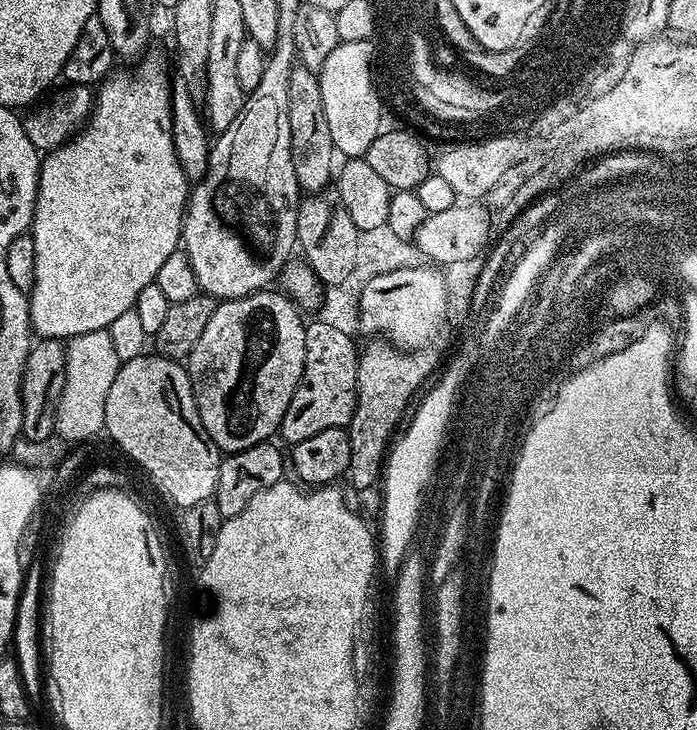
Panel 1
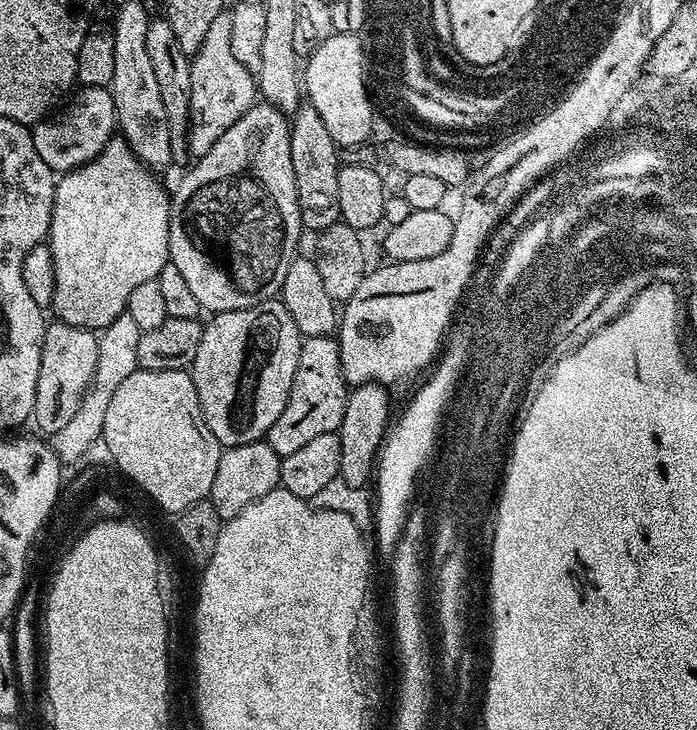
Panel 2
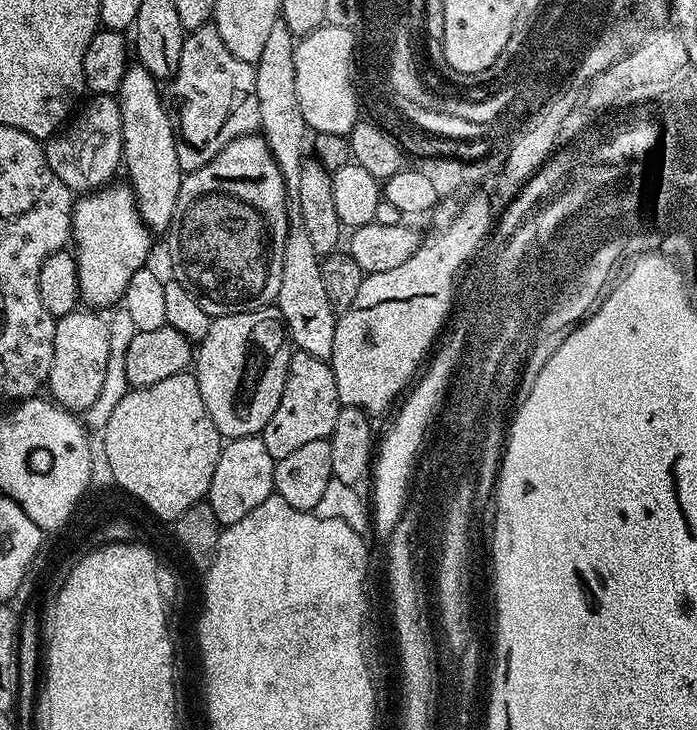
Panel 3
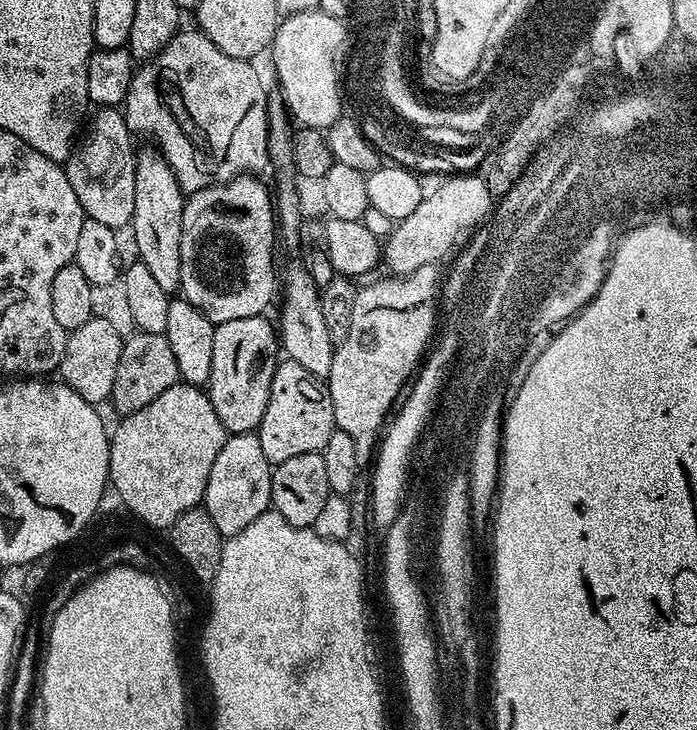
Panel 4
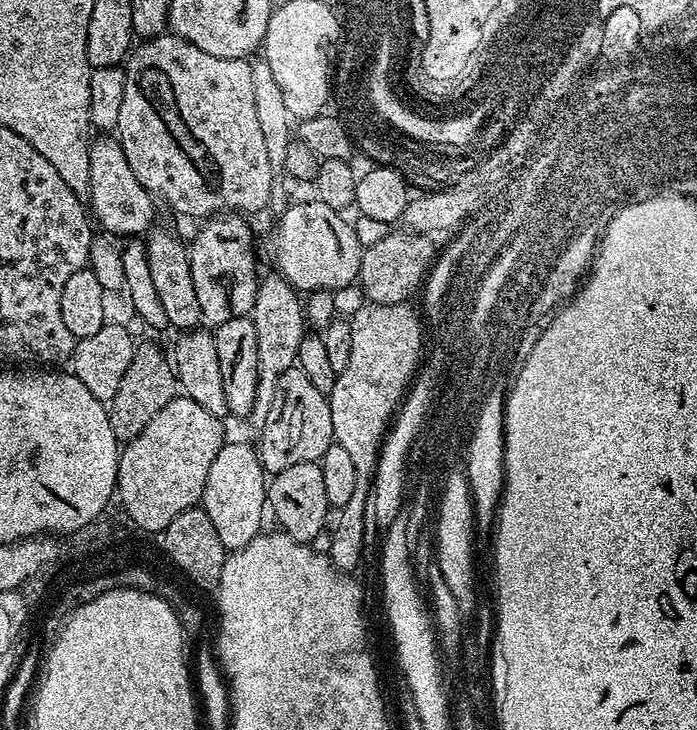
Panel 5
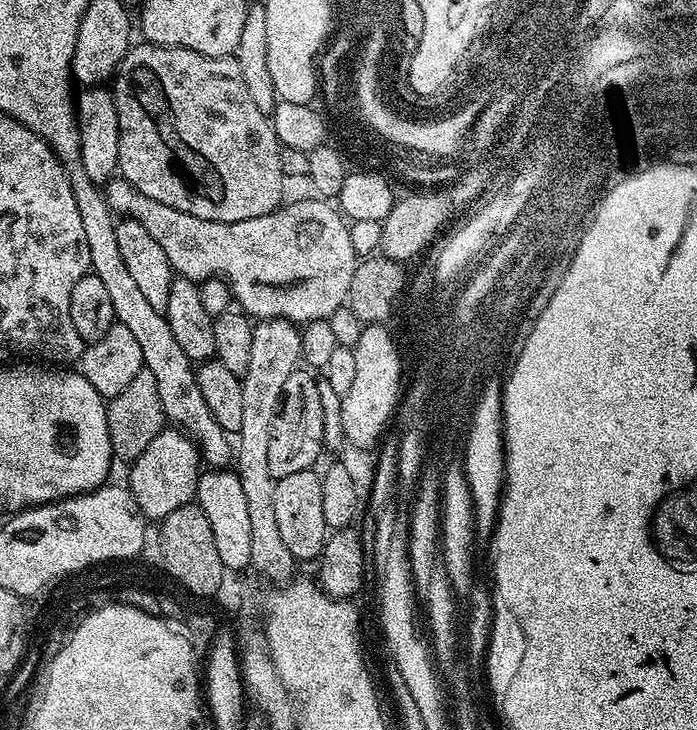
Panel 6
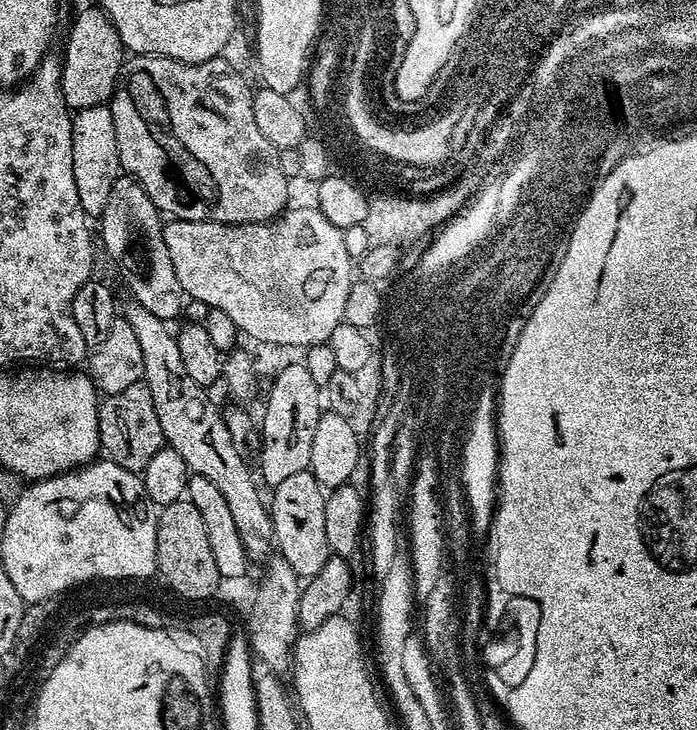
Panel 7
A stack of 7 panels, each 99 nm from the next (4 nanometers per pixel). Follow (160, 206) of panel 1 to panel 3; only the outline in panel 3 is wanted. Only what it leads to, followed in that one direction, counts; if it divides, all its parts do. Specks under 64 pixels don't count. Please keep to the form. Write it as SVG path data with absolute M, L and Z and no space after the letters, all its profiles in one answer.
M127 183L115 184L95 194L81 195L72 210L70 240L73 245L76 243L80 298L92 310L111 309L123 301L126 282L149 263L148 251L152 248L153 237L136 209L136 195Z

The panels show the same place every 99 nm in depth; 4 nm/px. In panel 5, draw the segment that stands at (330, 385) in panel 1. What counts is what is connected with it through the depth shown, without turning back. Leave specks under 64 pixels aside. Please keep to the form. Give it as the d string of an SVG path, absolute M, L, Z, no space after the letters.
M293 366L281 374L274 390L273 405L258 428L258 451L265 473L275 474L289 466L298 466L298 462L319 462L324 457L328 447L334 443L328 399L299 367Z

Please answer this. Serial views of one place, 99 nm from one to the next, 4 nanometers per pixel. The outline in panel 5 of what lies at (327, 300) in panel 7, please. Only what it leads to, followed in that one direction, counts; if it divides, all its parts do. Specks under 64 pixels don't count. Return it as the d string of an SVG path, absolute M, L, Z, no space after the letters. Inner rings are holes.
M104 134L99 138L93 139L90 144L90 210L94 215L95 221L101 224L108 232L113 232L116 236L123 238L136 238L149 231L152 219L156 216L154 197L151 192L146 191L142 182L134 178L134 170L130 170L130 162L126 162L126 154L122 154L122 146L119 139L112 134ZM309 198L305 204L289 203L288 209L278 217L280 225L272 236L272 252L276 255L274 268L301 293L344 288L359 277L362 249L351 223L340 216L343 215L337 209Z

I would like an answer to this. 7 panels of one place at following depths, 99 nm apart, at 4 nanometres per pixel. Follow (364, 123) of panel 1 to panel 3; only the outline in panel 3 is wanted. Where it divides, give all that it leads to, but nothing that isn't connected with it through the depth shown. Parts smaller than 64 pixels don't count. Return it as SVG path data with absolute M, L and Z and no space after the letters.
M325 24L296 44L294 86L298 86L298 106L302 106L302 118L313 133L325 132L347 137L348 131L356 125L358 117L353 113L352 94L346 86L346 50L351 43L352 31L351 27L339 28Z

